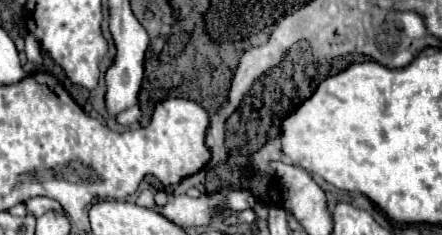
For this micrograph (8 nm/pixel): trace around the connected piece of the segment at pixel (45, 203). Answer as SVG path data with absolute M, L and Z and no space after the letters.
M33 198L33 200L27 200L25 204L27 204L29 212L31 212L35 218L43 216L43 214L49 212L49 210L53 210L53 212L57 212L57 214L63 214L61 204L55 202L53 198Z

